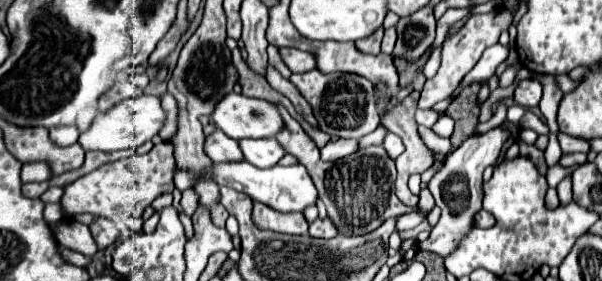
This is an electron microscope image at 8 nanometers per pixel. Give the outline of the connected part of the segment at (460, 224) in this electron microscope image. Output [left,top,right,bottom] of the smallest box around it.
[417,127,509,257]

